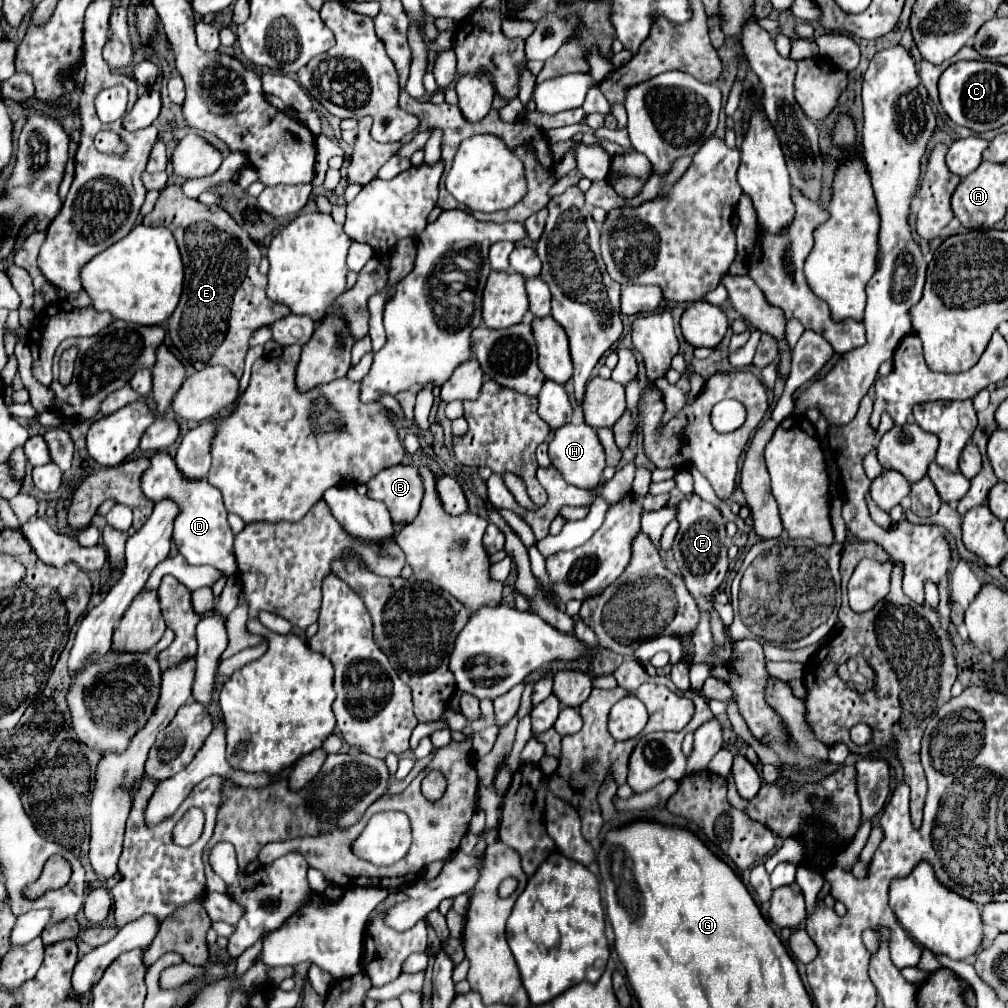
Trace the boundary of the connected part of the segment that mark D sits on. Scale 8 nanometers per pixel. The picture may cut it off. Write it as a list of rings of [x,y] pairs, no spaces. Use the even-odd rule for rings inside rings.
[[[156,453],[152,459],[150,469],[142,477],[142,491],[154,503],[168,498],[177,502],[180,515],[174,523],[174,543],[178,551],[190,565],[210,565],[224,575],[234,575],[236,559],[234,559],[234,533],[226,521],[226,507],[222,503],[222,495],[216,487],[212,487],[206,479],[188,481],[178,471],[174,459],[168,453]]]

